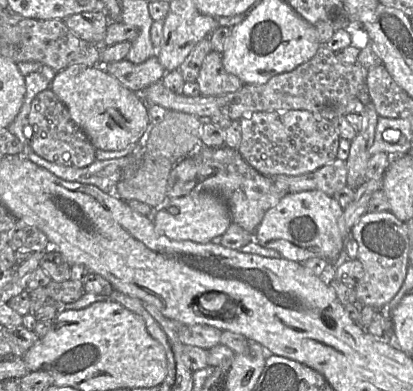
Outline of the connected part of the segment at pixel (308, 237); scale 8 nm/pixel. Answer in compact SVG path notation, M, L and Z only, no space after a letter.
M319 190L286 194L275 206L264 215L255 232L255 240L263 247L278 251L287 260L304 263L311 258L334 260L345 248L344 209L332 196Z

